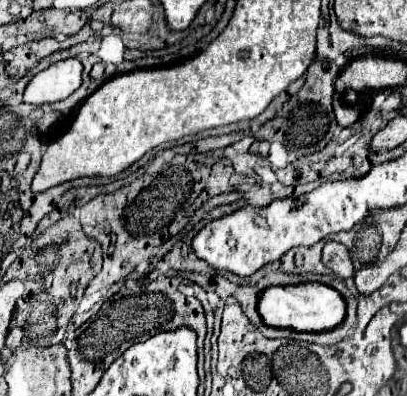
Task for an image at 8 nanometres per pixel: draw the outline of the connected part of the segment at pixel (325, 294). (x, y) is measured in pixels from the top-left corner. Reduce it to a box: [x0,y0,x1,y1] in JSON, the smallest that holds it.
[259,284,345,332]

